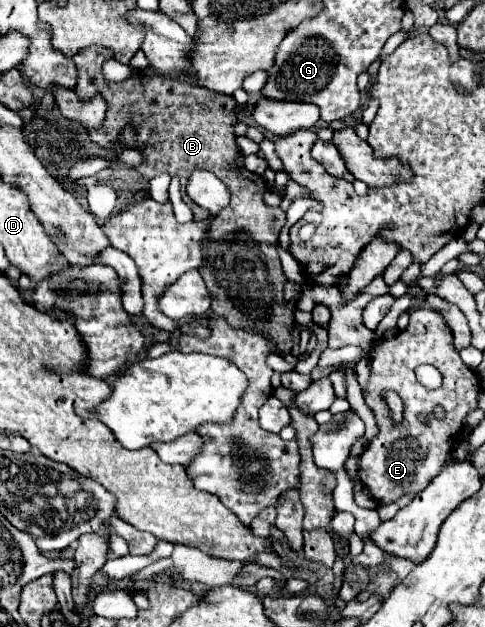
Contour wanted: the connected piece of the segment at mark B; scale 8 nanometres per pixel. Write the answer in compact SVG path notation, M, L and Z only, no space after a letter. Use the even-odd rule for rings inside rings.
M88 46L74 56L78 66L76 92L82 100L92 98L94 92L102 92L108 102L106 122L100 130L88 132L90 138L98 146L116 154L122 150L116 136L128 122L132 122L138 130L138 150L146 156L146 162L138 168L138 172L146 178L154 178L162 172L180 176L182 200L192 208L196 220L208 218L210 214L186 194L192 172L210 170L226 184L230 190L230 204L218 212L210 226L210 236L204 240L204 264L200 266L200 274L212 298L212 312L226 318L234 328L242 328L250 334L262 334L274 342L280 352L290 352L290 328L294 324L296 300L284 300L284 286L288 284L288 278L282 270L276 242L278 232L286 222L286 214L264 202L264 190L268 190L266 180L246 170L242 164L242 154L234 144L232 132L232 124L236 122L236 100L170 76L150 78L140 70L134 70L124 82L104 82L102 62L110 56L112 50L104 46Z

